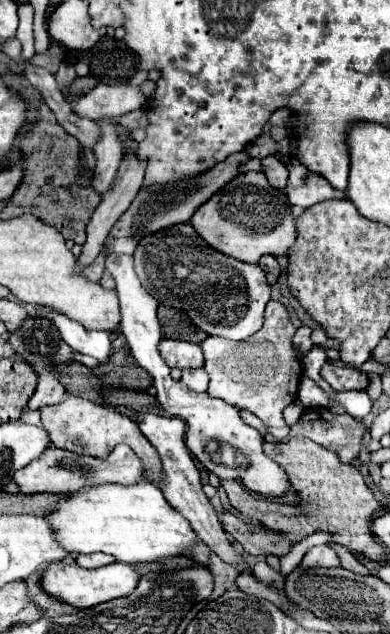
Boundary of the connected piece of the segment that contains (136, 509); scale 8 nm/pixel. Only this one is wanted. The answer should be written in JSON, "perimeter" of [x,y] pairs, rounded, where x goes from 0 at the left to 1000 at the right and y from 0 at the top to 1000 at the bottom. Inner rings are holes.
{"perimeter":[[[356,759],[331,768],[326,765],[244,765],[244,768],[182,774],[115,815],[121,815],[121,825],[131,828],[141,853],[151,853],[151,860],[162,860],[162,866],[172,866],[182,879],[259,869],[259,872],[279,872],[300,879],[300,885],[310,888],[346,891],[367,885],[408,885],[423,879],[479,875],[490,872],[490,860],[510,856],[485,822],[464,809],[454,809],[423,790],[413,771],[382,759]]]}

